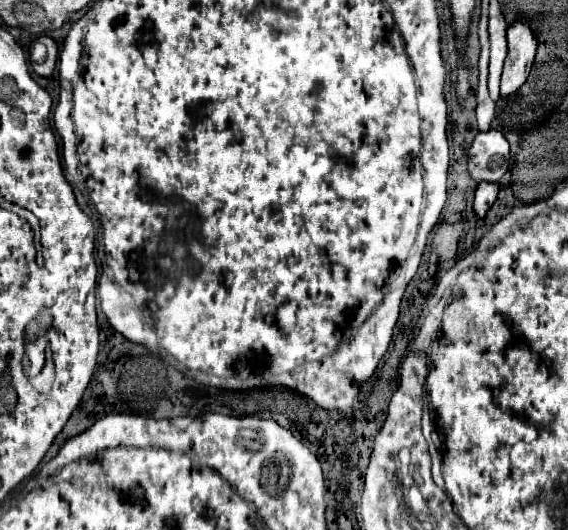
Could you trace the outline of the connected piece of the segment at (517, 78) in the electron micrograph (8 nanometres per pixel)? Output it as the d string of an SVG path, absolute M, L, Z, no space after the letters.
M523 21L507 29L507 59L501 75L501 97L517 93L529 77L535 59L535 35Z

